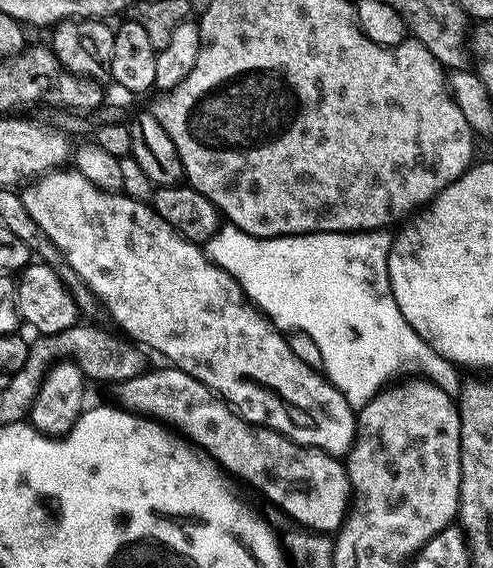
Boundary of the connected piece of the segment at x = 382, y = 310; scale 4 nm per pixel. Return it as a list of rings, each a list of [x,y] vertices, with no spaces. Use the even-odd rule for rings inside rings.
[[[222,226],[211,240],[206,241],[204,251],[212,263],[220,266],[220,270],[232,274],[232,278],[241,286],[243,296],[263,316],[267,317],[269,312],[294,312],[294,324],[298,324],[298,332],[304,328],[314,332],[314,316],[318,316],[318,312],[342,312],[342,316],[346,316],[342,324],[350,328],[350,364],[374,364],[374,372],[386,372],[390,381],[403,374],[417,374],[440,386],[440,390],[444,390],[444,394],[456,402],[461,401],[464,393],[463,373],[443,356],[436,354],[436,350],[432,350],[432,346],[428,346],[428,342],[424,342],[420,334],[408,326],[404,314],[400,314],[400,306],[390,304],[390,296],[382,296],[382,288],[386,288],[386,284],[370,284],[374,276],[370,276],[366,268],[389,268],[386,230],[309,232],[303,236],[260,238],[233,226]]]

